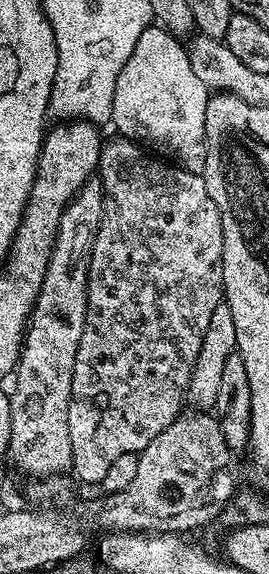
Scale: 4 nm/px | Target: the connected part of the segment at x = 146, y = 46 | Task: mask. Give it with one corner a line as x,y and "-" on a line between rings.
153,23
138,35
138,43
134,43
134,51
118,75
111,124
116,125
115,132
119,136
131,137
149,146
157,145
173,153
177,157
173,158
182,163
183,168
203,174
209,96
210,91
202,79
194,75
194,67
190,67
188,51
181,38

